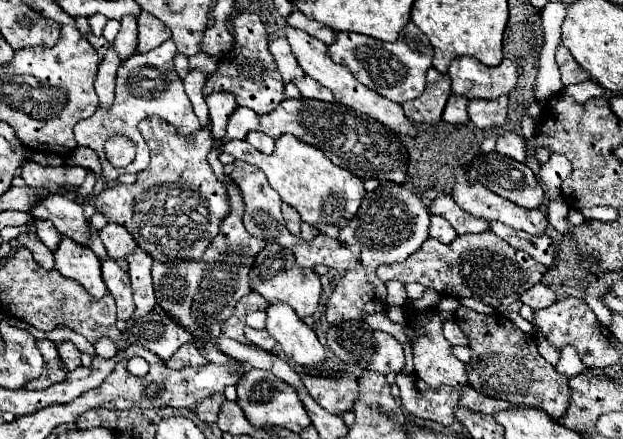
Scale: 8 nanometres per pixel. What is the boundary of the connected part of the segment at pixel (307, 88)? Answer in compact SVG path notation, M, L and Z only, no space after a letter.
M308 75L306 77L300 77L300 79L294 79L292 81L298 89L300 89L300 93L302 93L302 97L306 97L306 99L320 99L320 101L334 101L334 97L332 97L332 93L328 91L328 89L324 89L318 81L314 81L314 79L310 79Z

